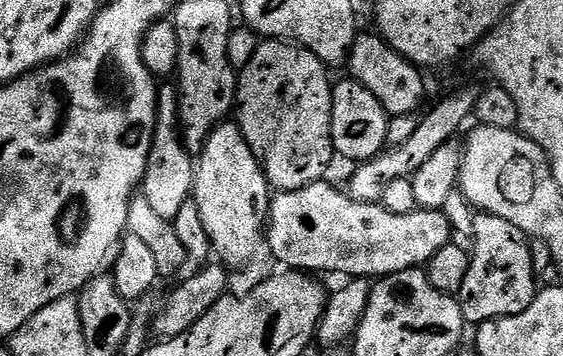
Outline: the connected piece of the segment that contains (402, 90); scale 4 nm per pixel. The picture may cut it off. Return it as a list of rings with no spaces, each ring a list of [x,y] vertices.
[[[359,34],[350,50],[349,67],[349,74],[357,83],[364,85],[368,93],[376,97],[376,101],[380,101],[387,116],[413,115],[419,110],[417,107],[421,105],[422,98],[426,95],[426,83],[422,80],[423,72],[400,53],[396,53],[396,49],[387,45],[381,35]]]

